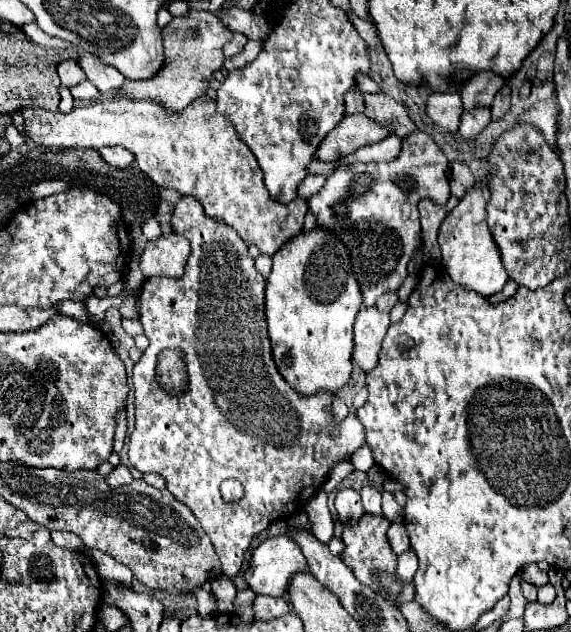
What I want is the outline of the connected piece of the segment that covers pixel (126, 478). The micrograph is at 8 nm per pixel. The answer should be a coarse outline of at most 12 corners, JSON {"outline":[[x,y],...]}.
{"outline":[[126,465],[114,467],[106,477],[112,487],[128,485],[132,473]]}

